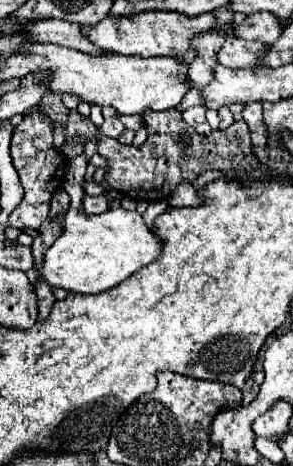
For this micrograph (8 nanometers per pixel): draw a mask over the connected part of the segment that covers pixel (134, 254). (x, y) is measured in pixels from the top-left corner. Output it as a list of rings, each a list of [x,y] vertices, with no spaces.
[[[85,146],[85,152],[67,164],[67,178],[63,178],[63,188],[71,196],[71,208],[65,216],[61,236],[49,250],[45,250],[43,262],[43,280],[49,282],[49,286],[59,286],[79,294],[101,294],[117,286],[143,266],[155,262],[163,250],[161,238],[157,238],[157,234],[145,226],[141,214],[135,210],[131,212],[125,208],[109,208],[99,216],[89,216],[83,212],[85,172],[89,158],[95,152],[95,146]]]

